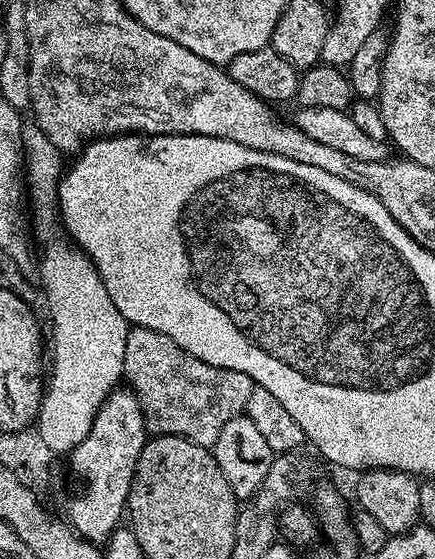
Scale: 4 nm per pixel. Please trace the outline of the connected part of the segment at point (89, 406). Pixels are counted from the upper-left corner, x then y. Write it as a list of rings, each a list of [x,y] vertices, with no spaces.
[[[28,123],[22,129],[23,126],[17,136],[23,146],[25,193],[33,210],[34,232],[35,229],[39,232],[39,241],[43,244],[43,257],[41,253],[37,261],[39,281],[49,303],[50,328],[55,328],[51,341],[49,337],[49,380],[43,390],[37,432],[41,439],[45,439],[52,454],[67,455],[77,443],[81,443],[81,439],[85,439],[85,435],[89,435],[89,427],[93,427],[101,403],[105,403],[108,395],[120,384],[129,326],[121,311],[113,307],[113,299],[109,299],[109,291],[105,291],[97,267],[93,267],[86,253],[65,236],[57,220],[59,179],[65,172],[64,158],[59,149],[49,143],[39,125]]]

